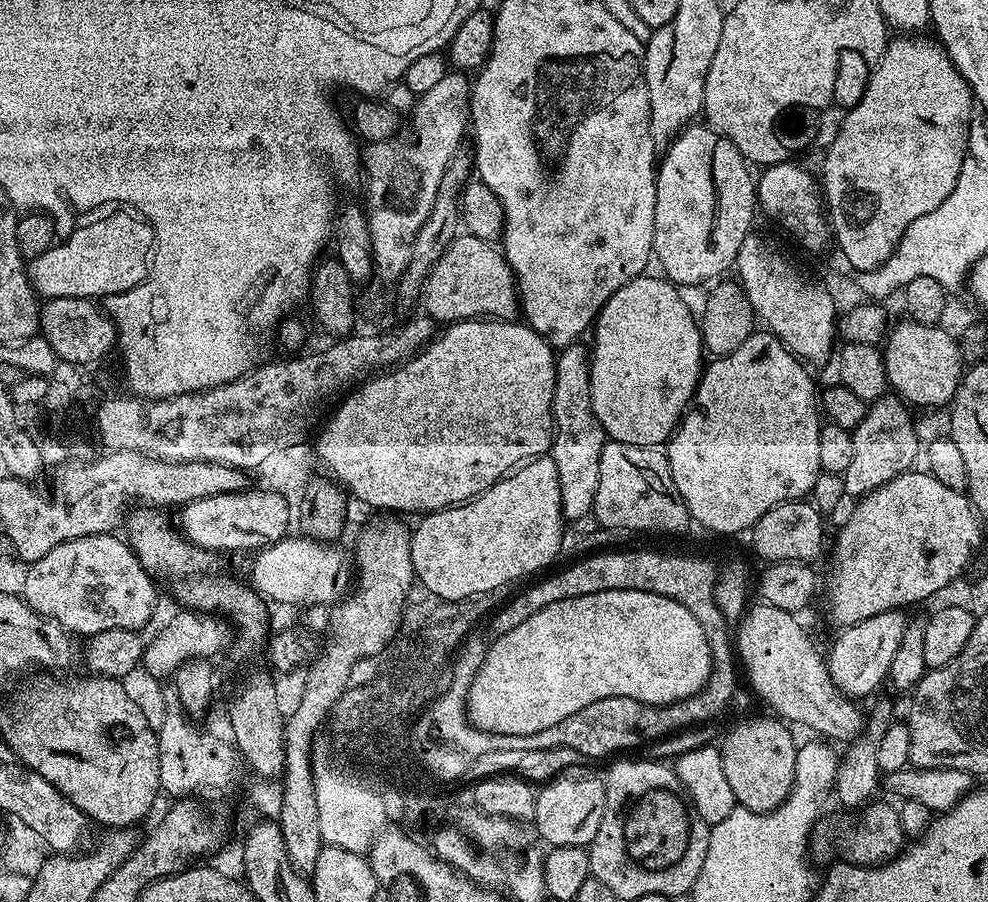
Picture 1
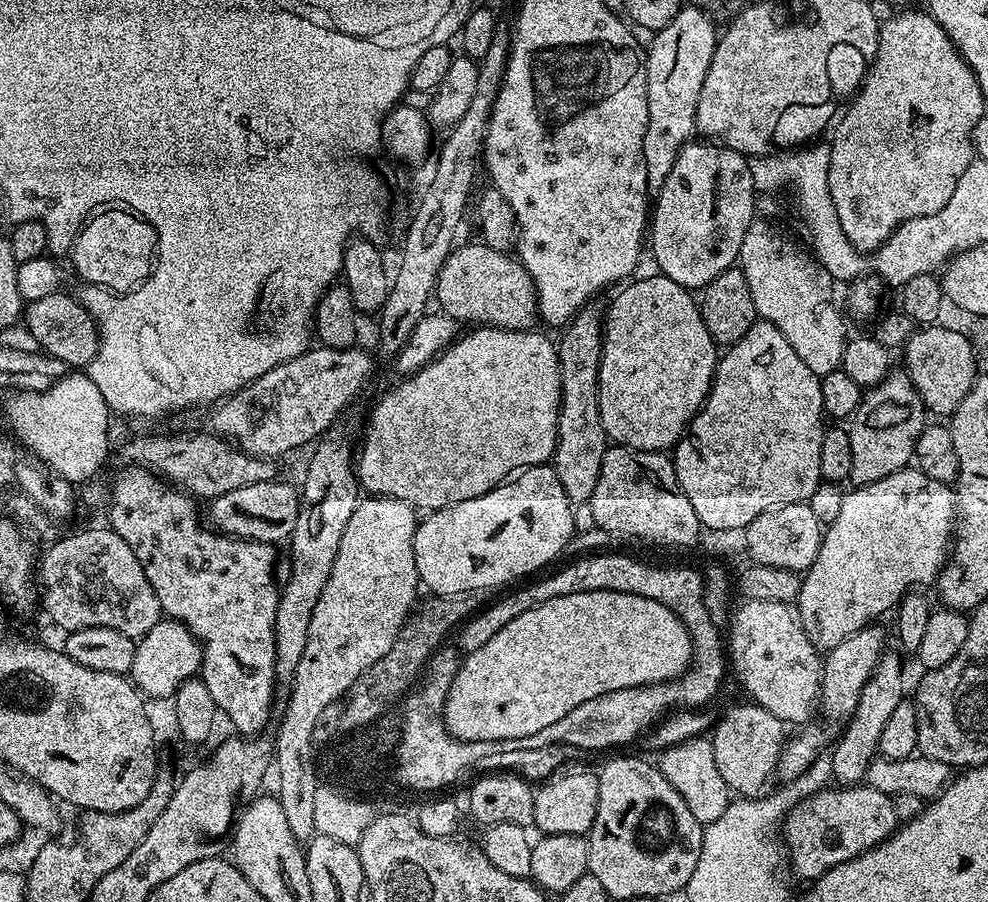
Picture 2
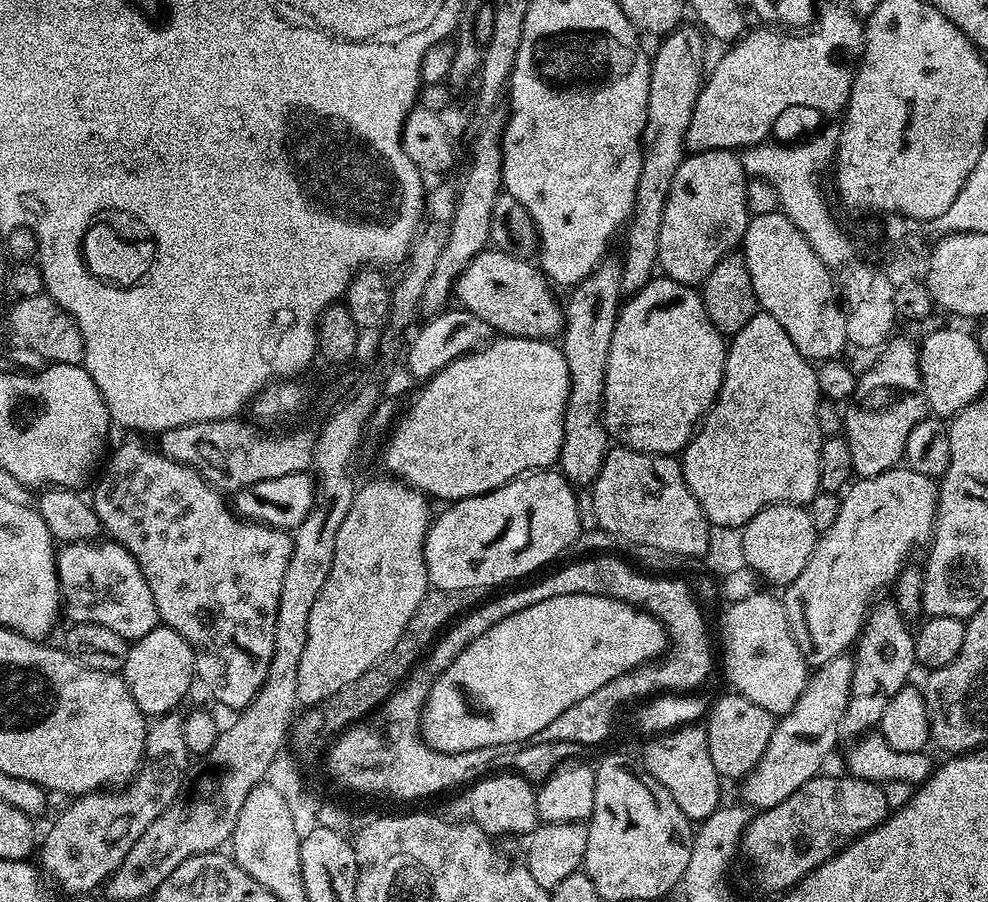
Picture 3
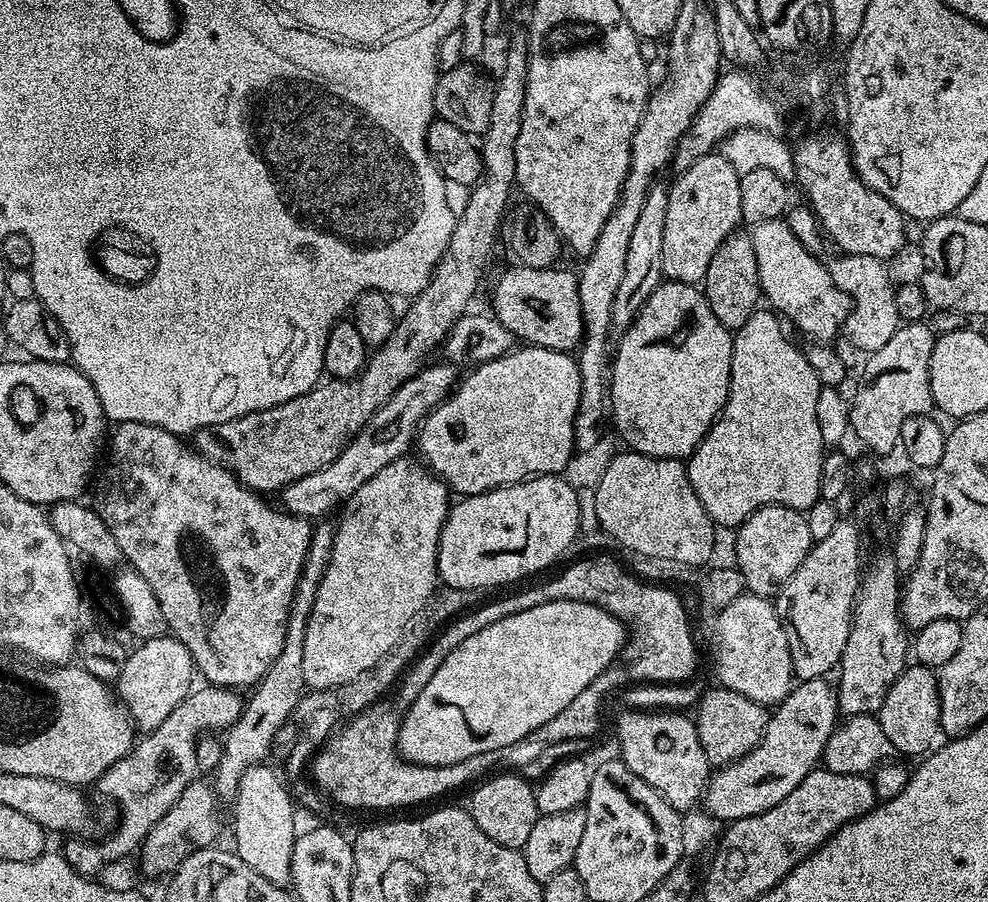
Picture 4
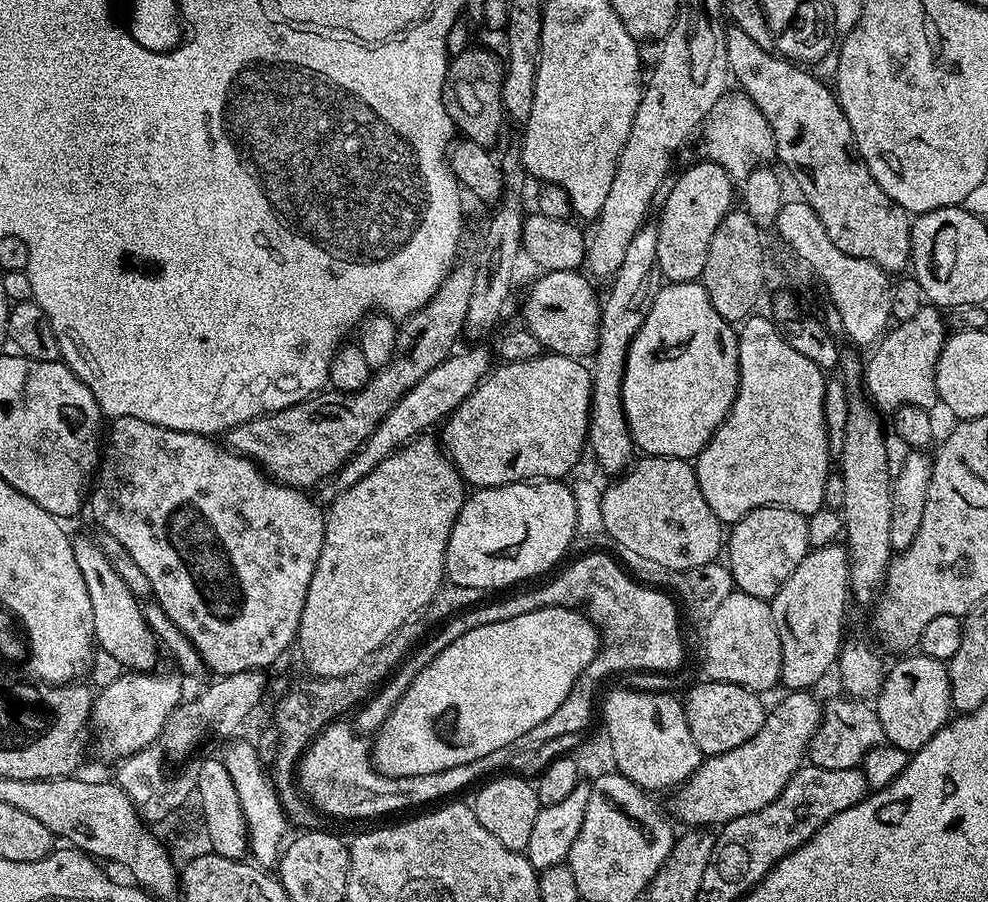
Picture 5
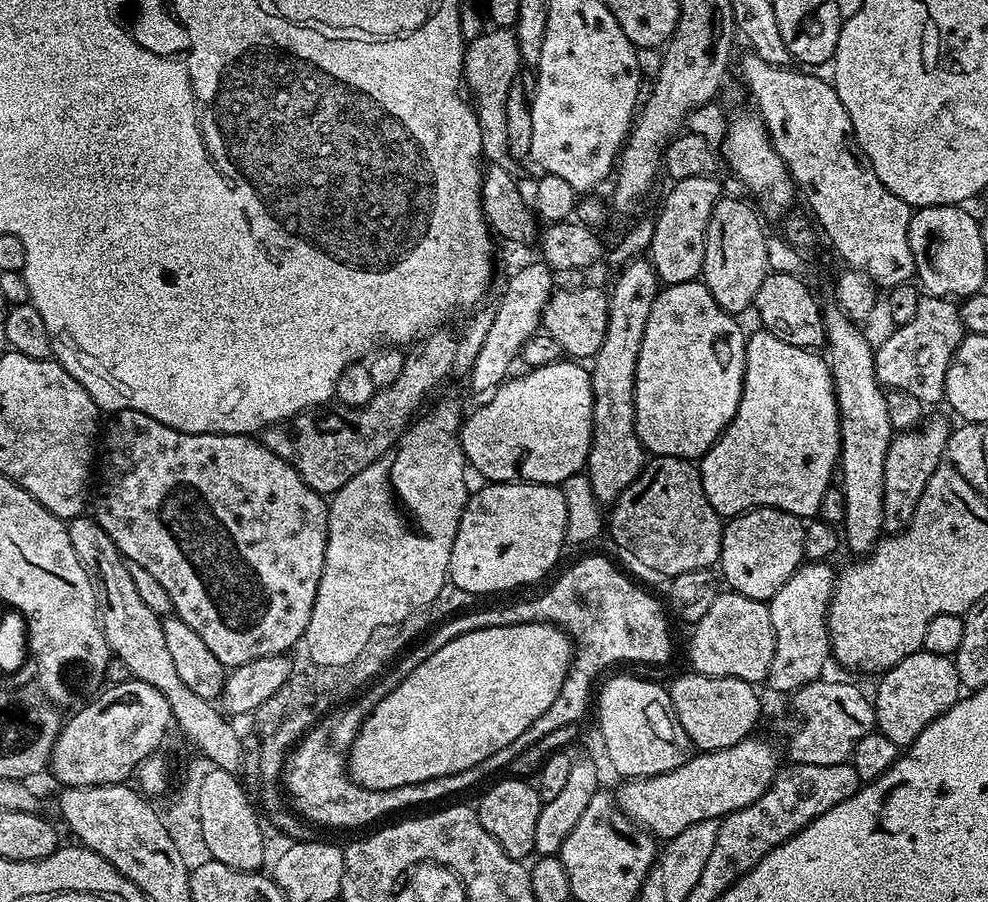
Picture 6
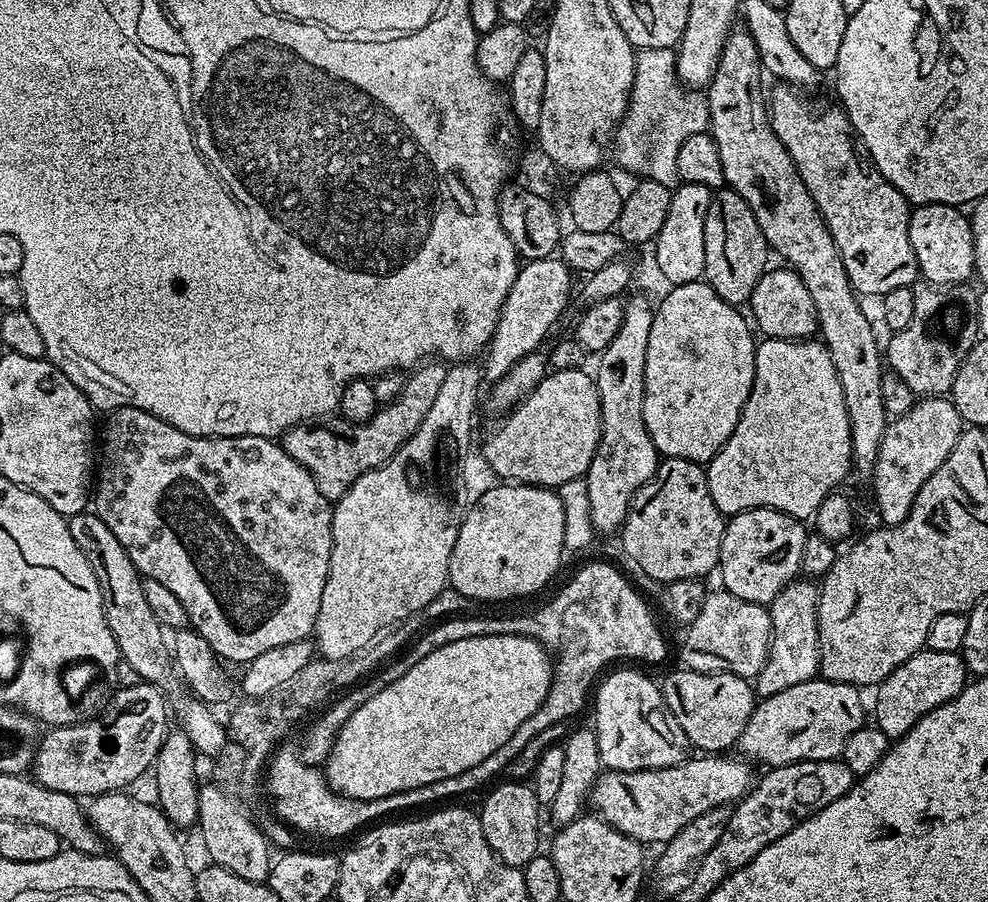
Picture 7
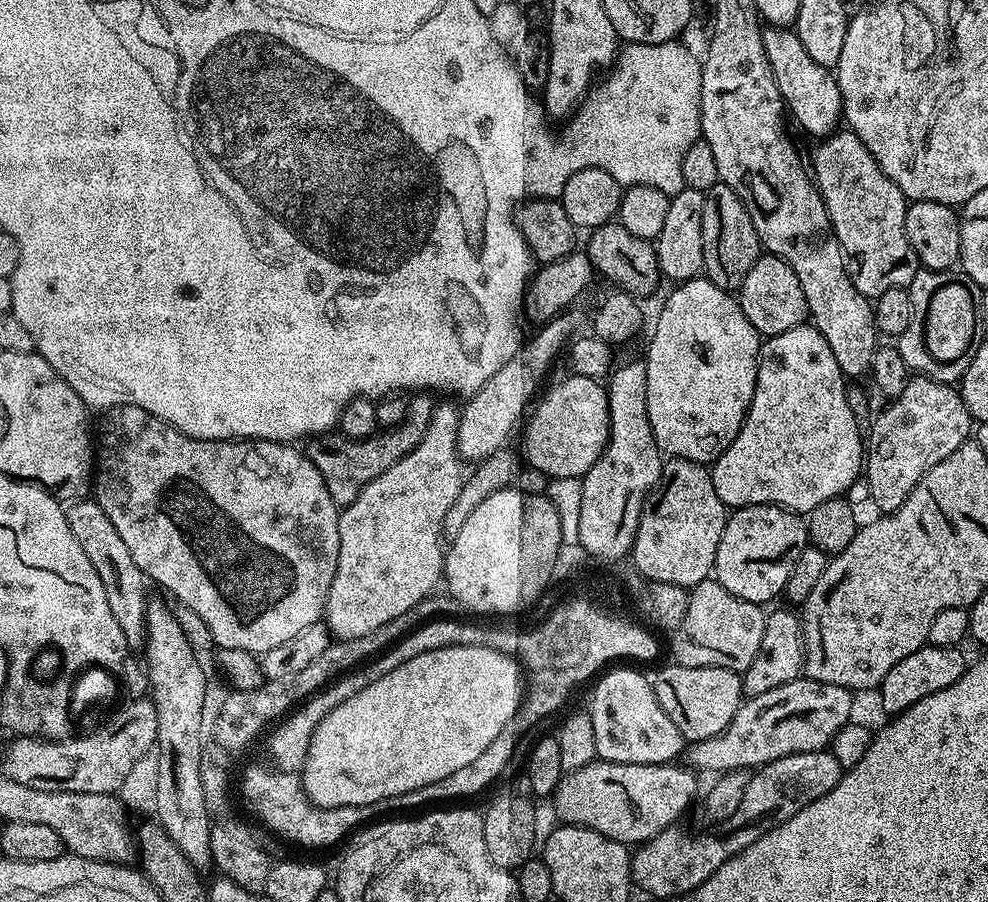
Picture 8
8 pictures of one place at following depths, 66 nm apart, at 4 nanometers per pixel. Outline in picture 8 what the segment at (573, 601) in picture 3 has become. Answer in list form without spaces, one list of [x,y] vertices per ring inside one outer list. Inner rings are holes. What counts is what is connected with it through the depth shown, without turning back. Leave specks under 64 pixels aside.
[[[471,644],[470,646],[446,646],[442,650],[430,650],[426,654],[418,654],[418,658],[410,658],[410,662],[382,674],[382,678],[378,682],[366,686],[366,690],[358,690],[358,694],[354,694],[354,698],[346,698],[346,702],[342,702],[342,706],[335,708],[322,720],[313,732],[309,752],[303,762],[304,792],[309,801],[317,804],[319,808],[345,808],[346,806],[377,804],[380,800],[389,800],[407,792],[422,790],[434,782],[442,782],[442,778],[450,778],[450,774],[462,770],[462,766],[470,766],[470,762],[474,762],[474,758],[483,754],[486,746],[490,746],[490,742],[494,742],[494,738],[498,738],[498,734],[502,734],[502,730],[506,730],[506,726],[524,703],[525,691],[526,672],[519,659],[515,655],[500,652],[496,648]]]

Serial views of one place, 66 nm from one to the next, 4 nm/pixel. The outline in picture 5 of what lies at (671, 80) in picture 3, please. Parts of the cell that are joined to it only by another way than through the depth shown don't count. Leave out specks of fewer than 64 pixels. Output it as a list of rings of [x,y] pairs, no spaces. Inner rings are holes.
[[[646,222],[638,230],[638,234],[634,234],[622,266],[618,266],[618,274],[613,276],[607,285],[608,297],[606,295],[603,297],[600,306],[600,333],[594,359],[591,361],[593,364],[590,364],[592,410],[588,418],[586,444],[590,449],[590,456],[592,452],[597,466],[604,472],[623,473],[634,460],[632,435],[622,406],[622,378],[626,370],[630,342],[634,342],[634,334],[642,330],[642,322],[646,322],[646,314],[661,286],[662,277],[658,266],[658,230],[655,223]]]

